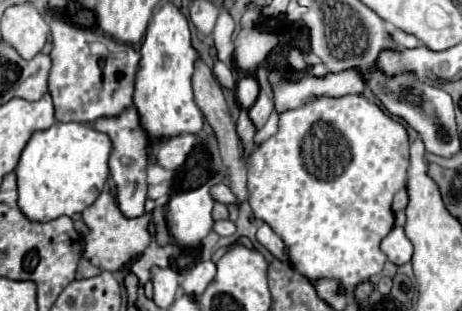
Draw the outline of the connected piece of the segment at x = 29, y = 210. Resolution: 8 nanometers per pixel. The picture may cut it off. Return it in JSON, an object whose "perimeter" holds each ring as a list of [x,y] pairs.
{"perimeter":[[[54,123],[46,131],[38,131],[26,143],[16,175],[18,175],[18,207],[30,221],[52,221],[62,215],[72,217],[90,207],[102,193],[108,179],[108,157],[112,141],[106,133],[82,123]]]}

